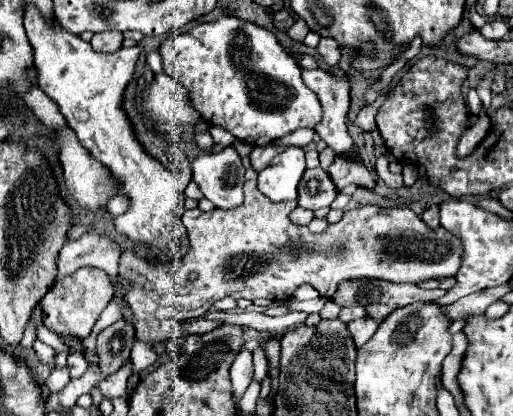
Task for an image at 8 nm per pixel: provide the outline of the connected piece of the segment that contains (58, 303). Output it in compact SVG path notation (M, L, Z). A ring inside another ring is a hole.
M80 268L78 272L58 280L58 284L54 284L48 290L48 294L40 300L42 322L46 328L54 330L56 334L78 336L80 340L84 340L86 336L90 336L92 326L96 324L100 312L106 308L112 296L114 296L114 286L106 272L96 268Z

